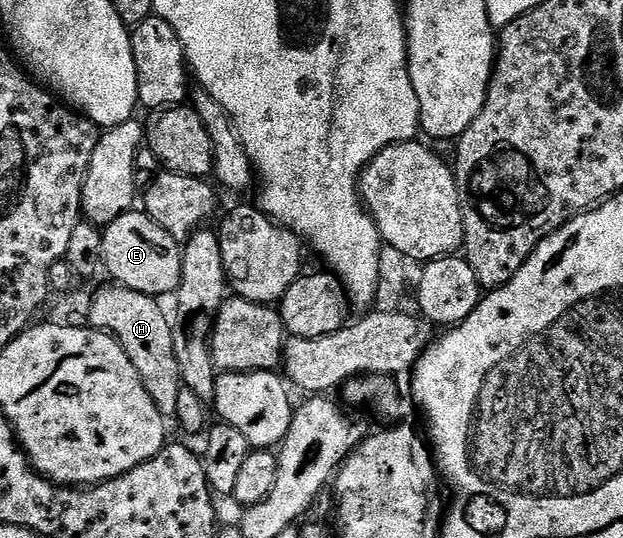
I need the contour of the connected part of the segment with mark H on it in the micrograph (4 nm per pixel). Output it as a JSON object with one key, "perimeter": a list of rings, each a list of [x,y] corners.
{"perimeter":[[[107,283],[104,289],[95,293],[91,306],[85,309],[86,324],[98,333],[107,333],[129,355],[129,363],[137,367],[137,375],[149,391],[149,399],[161,411],[165,419],[174,419],[177,415],[177,395],[185,388],[181,371],[177,367],[177,351],[173,351],[175,326],[172,318],[162,309],[160,302],[153,297],[146,297],[127,289],[123,285]]]}

